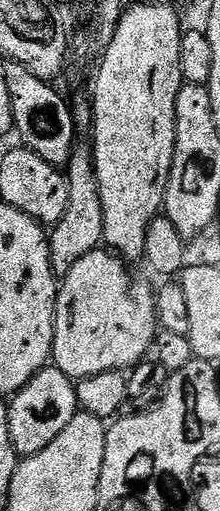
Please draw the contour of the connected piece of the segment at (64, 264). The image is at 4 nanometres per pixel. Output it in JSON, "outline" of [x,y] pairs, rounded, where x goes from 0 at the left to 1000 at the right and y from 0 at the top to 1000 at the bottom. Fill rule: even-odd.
{"outline":[[[355,284],[332,290],[332,305],[314,325],[291,329],[305,352],[305,417],[286,417],[286,432],[236,446],[223,460],[223,501],[245,538],[291,542],[323,534],[323,524],[395,495],[445,489],[464,481],[468,456],[468,393],[450,393],[450,362],[423,321],[423,299],[400,286]]]}

